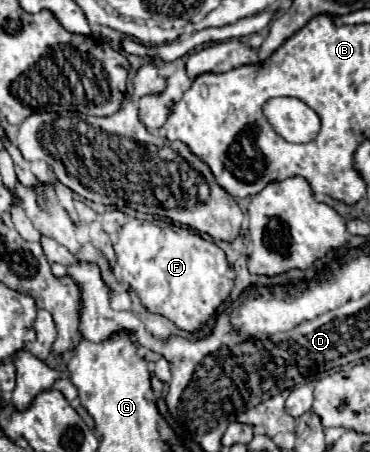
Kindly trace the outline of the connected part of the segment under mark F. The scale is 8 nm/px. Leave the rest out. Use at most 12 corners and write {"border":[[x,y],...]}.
{"border":[[122,226],[114,276],[148,312],[198,332],[234,286],[188,228]]}

